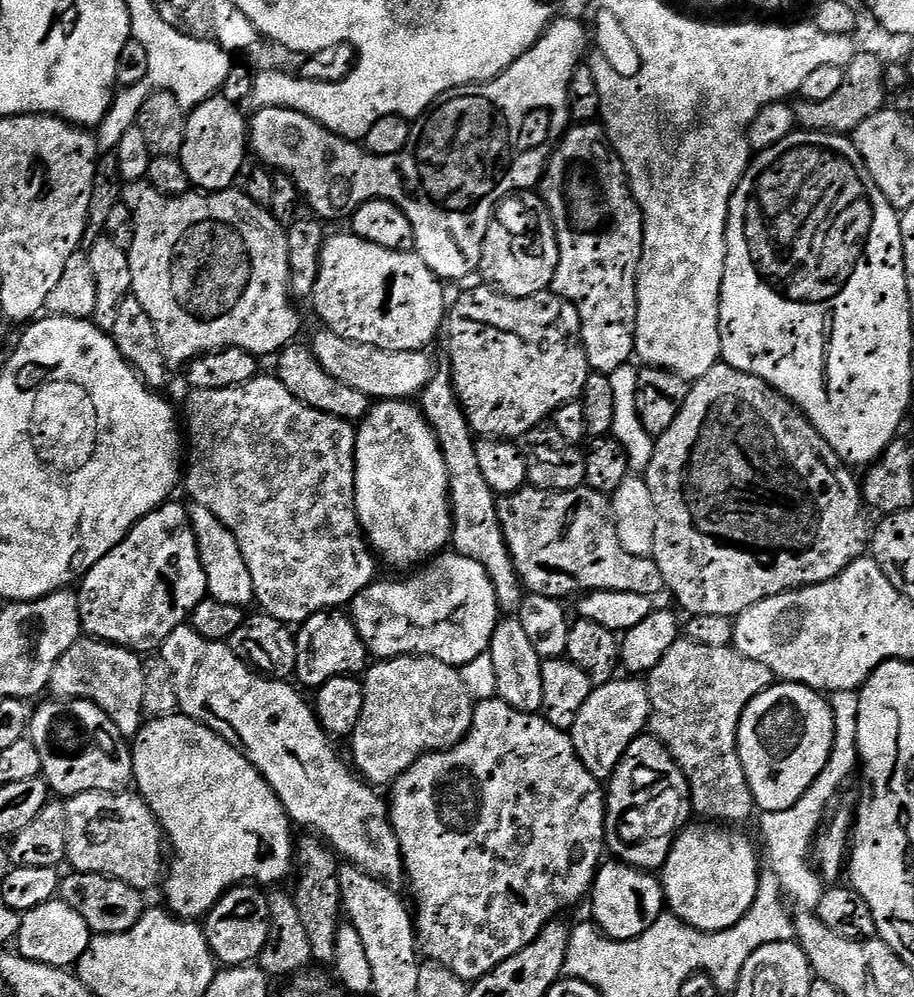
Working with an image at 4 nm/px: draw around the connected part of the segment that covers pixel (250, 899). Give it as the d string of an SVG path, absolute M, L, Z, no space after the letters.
M251 882L236 884L218 898L218 902L203 917L202 927L206 934L206 942L212 951L217 965L228 968L240 968L243 964L259 961L262 950L266 946L266 938L270 938L270 906L269 893L263 887Z

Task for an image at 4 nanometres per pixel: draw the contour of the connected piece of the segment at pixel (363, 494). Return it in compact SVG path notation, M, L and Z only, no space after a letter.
M381 400L359 421L356 513L373 553L392 568L423 565L449 547L452 508L448 504L446 460L434 430L415 403Z

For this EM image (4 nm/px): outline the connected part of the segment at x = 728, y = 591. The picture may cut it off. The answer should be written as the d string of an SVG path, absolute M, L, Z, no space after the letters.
M727 362L715 364L706 374L702 374L689 387L686 402L678 410L678 418L662 435L655 437L654 454L650 458L650 466L643 469L644 481L650 486L650 494L654 498L654 550L652 561L662 570L664 587L685 608L685 613L722 614L738 617L752 604L762 602L771 596L783 592L793 592L795 588L808 588L812 584L821 584L833 580L842 570L846 570L855 560L861 559L870 548L870 524L864 517L866 505L860 494L860 484L852 477L853 469L845 464L839 456L818 434L818 430L810 423L802 409L784 397L774 386L770 386L762 378L749 372L738 370Z

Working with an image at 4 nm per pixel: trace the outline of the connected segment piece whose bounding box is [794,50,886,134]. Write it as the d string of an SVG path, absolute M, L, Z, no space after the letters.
M857 51L856 56L844 69L842 87L830 98L821 100L797 99L794 104L796 123L801 129L809 132L834 132L837 134L852 134L866 118L878 114L885 107L884 99L884 65L872 52Z

